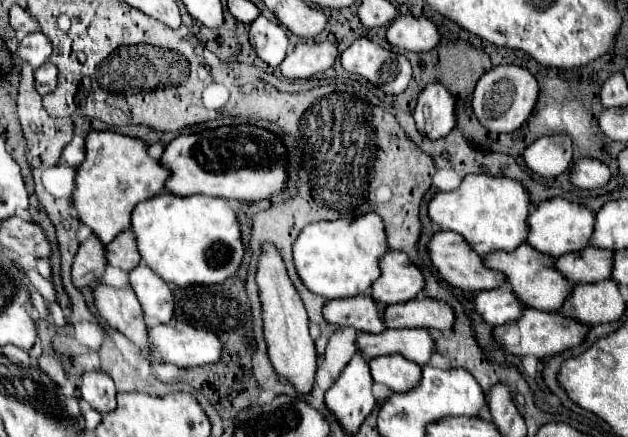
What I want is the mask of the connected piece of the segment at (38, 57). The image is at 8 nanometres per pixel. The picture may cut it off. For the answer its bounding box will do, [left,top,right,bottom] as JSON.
[18,32,52,68]

